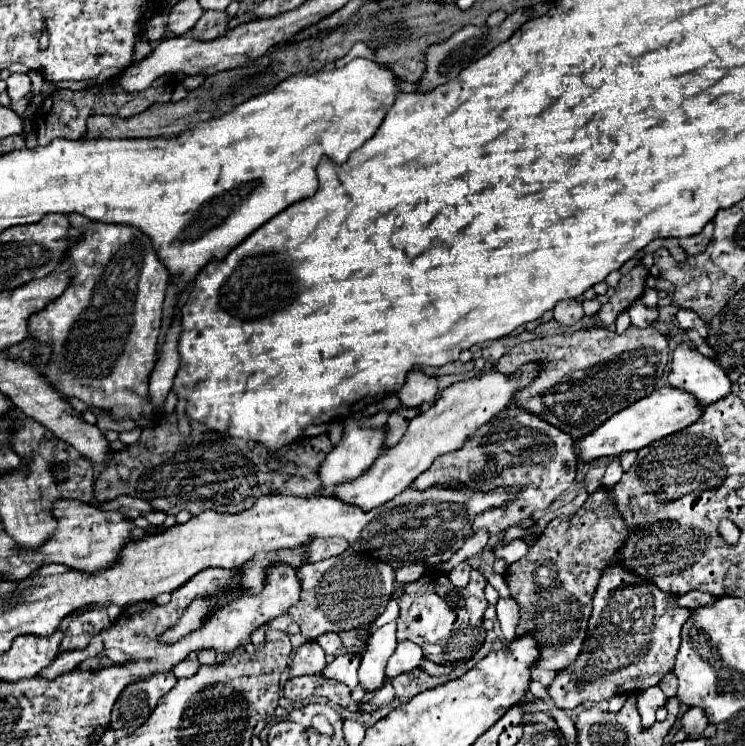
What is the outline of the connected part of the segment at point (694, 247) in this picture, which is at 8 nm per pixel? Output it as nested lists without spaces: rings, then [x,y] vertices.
[[[710,222],[700,234],[696,234],[696,236],[692,236],[692,238],[682,238],[680,240],[680,246],[684,248],[684,252],[688,254],[688,256],[694,256],[694,254],[700,254],[700,252],[704,252],[706,250],[706,246],[710,244],[710,240],[712,240],[714,232],[713,222]]]

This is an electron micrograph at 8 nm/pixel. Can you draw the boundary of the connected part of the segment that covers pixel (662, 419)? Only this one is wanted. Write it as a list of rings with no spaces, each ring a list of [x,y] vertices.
[[[672,386],[656,388],[646,398],[620,410],[620,414],[614,414],[612,418],[608,418],[608,422],[604,422],[604,426],[588,434],[588,438],[582,438],[580,442],[576,442],[576,452],[584,462],[590,462],[602,456],[620,456],[628,450],[640,450],[668,434],[688,428],[702,416],[702,412],[704,412],[704,406],[700,406],[700,402],[692,394],[686,394],[684,390],[676,390]]]

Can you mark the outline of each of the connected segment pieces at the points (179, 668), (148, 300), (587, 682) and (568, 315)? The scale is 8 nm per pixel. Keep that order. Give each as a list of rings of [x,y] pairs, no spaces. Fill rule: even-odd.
[[[182,660],[180,664],[176,664],[176,666],[172,668],[172,672],[176,674],[176,678],[184,678],[184,676],[192,676],[192,674],[196,674],[198,668],[200,668],[198,660]]]
[[[94,222],[84,232],[84,238],[70,248],[68,260],[72,262],[68,268],[72,274],[72,284],[66,294],[30,318],[30,338],[52,344],[52,360],[40,366],[34,362],[34,366],[66,398],[80,398],[88,406],[112,412],[114,420],[130,418],[138,428],[144,428],[152,422],[156,412],[156,406],[152,406],[148,396],[148,380],[156,364],[156,344],[162,326],[162,304],[168,286],[168,272],[152,250],[148,236],[132,226],[118,224]]]
[[[612,560],[600,578],[594,594],[594,610],[588,622],[588,638],[574,664],[558,672],[548,686],[548,694],[556,708],[568,710],[584,702],[602,702],[612,696],[638,694],[656,686],[664,674],[674,670],[676,652],[680,646],[680,630],[692,610],[678,608],[676,596],[664,594],[650,582],[636,578]]]
[[[578,300],[558,302],[554,308],[554,320],[560,324],[576,324],[584,316],[584,308]]]

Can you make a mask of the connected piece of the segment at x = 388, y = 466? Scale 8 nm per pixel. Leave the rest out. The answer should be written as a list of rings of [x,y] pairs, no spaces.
[[[524,366],[524,374],[520,374],[520,378],[508,378],[506,374],[496,374],[496,370],[490,370],[484,376],[452,384],[440,394],[440,398],[428,410],[420,412],[408,424],[408,430],[402,436],[402,440],[396,446],[386,448],[360,478],[352,482],[342,482],[326,494],[352,506],[358,506],[364,512],[382,506],[384,502],[392,500],[402,490],[406,490],[412,484],[412,480],[424,470],[428,470],[438,456],[460,450],[468,434],[472,434],[472,430],[478,430],[478,426],[486,424],[492,416],[500,414],[500,410],[510,406],[512,394],[532,378],[536,378],[536,366]]]

